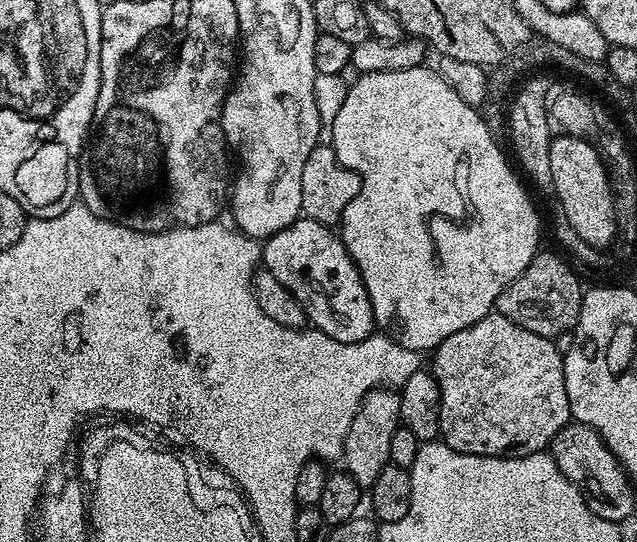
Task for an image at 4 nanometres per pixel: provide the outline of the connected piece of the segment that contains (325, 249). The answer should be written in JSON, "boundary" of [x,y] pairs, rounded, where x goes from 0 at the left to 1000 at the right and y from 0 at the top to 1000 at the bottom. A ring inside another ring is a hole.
{"boundary":[[[479,397],[469,399],[468,406],[446,419],[446,426],[416,439],[408,459],[408,482],[421,500],[427,500],[427,507],[433,507],[433,515],[440,515],[440,522],[446,522],[446,530],[452,530],[452,537],[458,537],[458,544],[480,576],[482,594],[501,614],[546,638],[565,633],[589,613],[584,559],[578,552],[565,500],[546,470],[535,435],[520,417],[496,411]]]}

